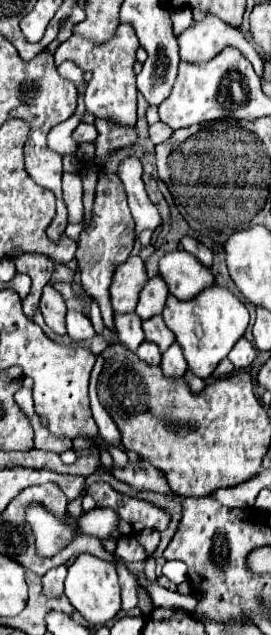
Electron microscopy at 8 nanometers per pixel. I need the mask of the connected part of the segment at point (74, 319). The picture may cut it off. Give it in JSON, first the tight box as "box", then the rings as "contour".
{"box":[66,311,94,341],"contour":[[[80,311],[66,313],[66,333],[74,341],[84,341],[88,337],[94,337],[94,329],[92,329],[90,319],[86,315],[82,315]]]}

